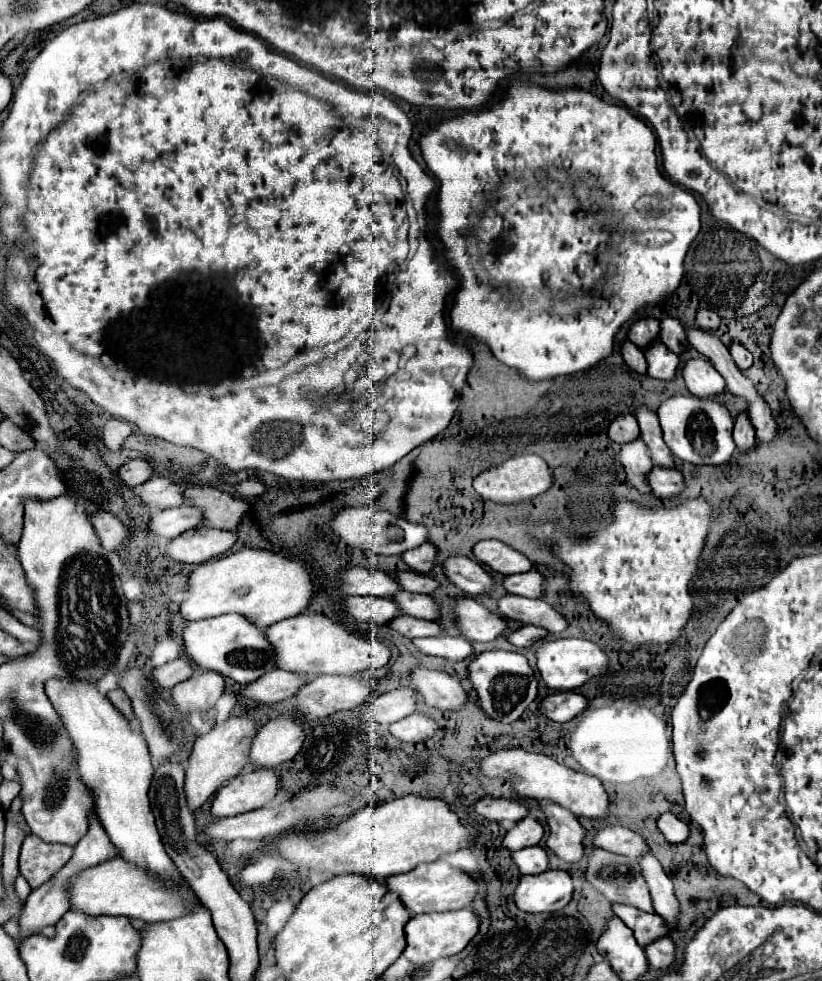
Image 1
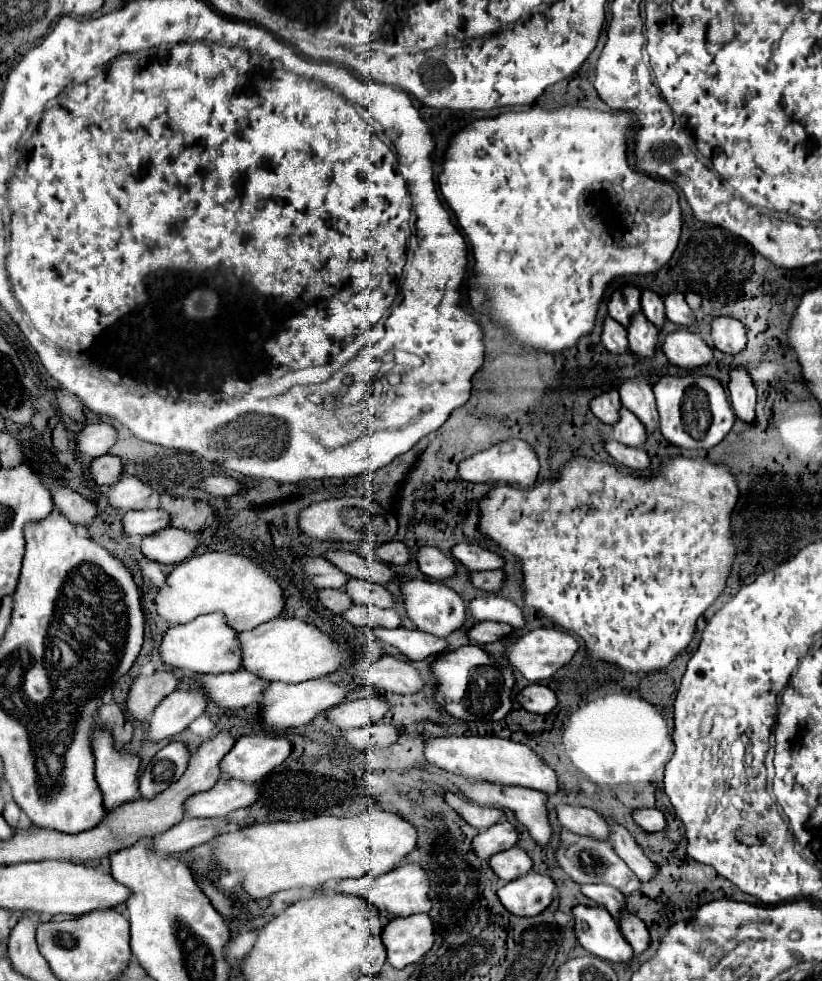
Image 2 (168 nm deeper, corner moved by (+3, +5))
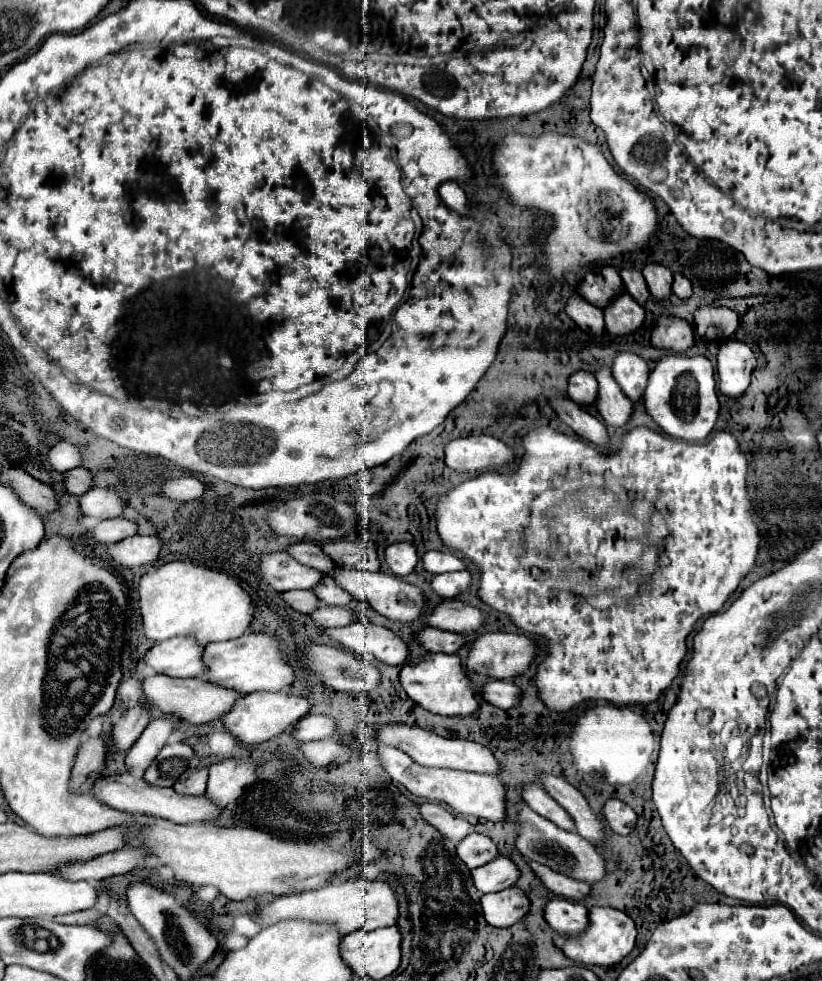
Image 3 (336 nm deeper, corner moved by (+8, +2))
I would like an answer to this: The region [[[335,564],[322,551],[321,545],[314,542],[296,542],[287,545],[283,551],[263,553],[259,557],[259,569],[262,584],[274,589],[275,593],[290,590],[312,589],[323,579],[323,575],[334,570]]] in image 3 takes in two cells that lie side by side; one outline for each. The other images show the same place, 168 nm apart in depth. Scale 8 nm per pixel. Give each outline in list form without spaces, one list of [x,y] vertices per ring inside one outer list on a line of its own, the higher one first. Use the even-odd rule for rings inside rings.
[[[309,541],[296,542],[295,544],[287,545],[285,552],[297,562],[310,566],[310,568],[315,568],[322,575],[329,574],[335,568],[334,562],[329,557],[326,557],[321,545],[318,543]]]
[[[285,550],[261,554],[259,569],[262,584],[274,589],[275,593],[312,589],[323,579],[321,572],[297,562]]]

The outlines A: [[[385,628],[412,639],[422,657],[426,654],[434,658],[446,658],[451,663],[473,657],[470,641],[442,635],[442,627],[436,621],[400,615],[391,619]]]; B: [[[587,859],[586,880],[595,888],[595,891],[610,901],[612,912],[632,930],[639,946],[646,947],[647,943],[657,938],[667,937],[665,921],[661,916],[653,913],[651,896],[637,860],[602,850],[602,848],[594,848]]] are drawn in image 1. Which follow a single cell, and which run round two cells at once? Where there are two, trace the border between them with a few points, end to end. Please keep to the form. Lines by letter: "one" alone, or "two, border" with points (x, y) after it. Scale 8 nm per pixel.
A: two, border (441, 634), (414, 637), (412, 639)
B: two, border (611, 903), (626, 903), (652, 913)

